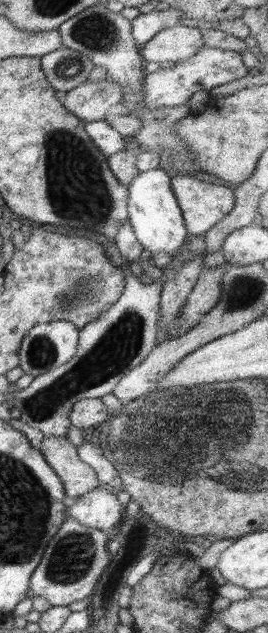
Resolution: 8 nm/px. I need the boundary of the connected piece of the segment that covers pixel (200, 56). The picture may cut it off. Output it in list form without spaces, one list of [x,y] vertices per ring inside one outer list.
[[[203,45],[191,57],[173,64],[171,68],[158,69],[152,74],[146,74],[145,90],[141,91],[145,108],[183,105],[197,90],[209,92],[215,86],[221,86],[221,84],[237,80],[247,74],[247,68],[241,61],[241,51],[209,48]]]

